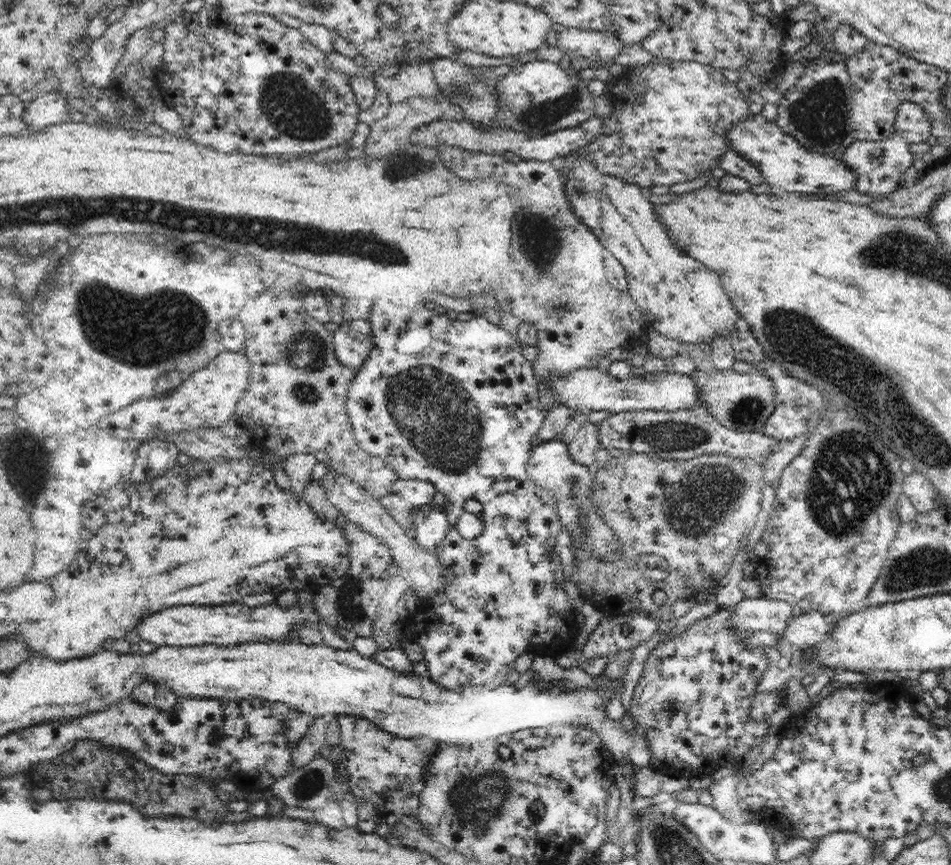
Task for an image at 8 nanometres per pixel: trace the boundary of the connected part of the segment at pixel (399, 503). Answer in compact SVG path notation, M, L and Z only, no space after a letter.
M400 479L393 486L393 504L407 513L410 507L433 504L439 488L429 480Z

